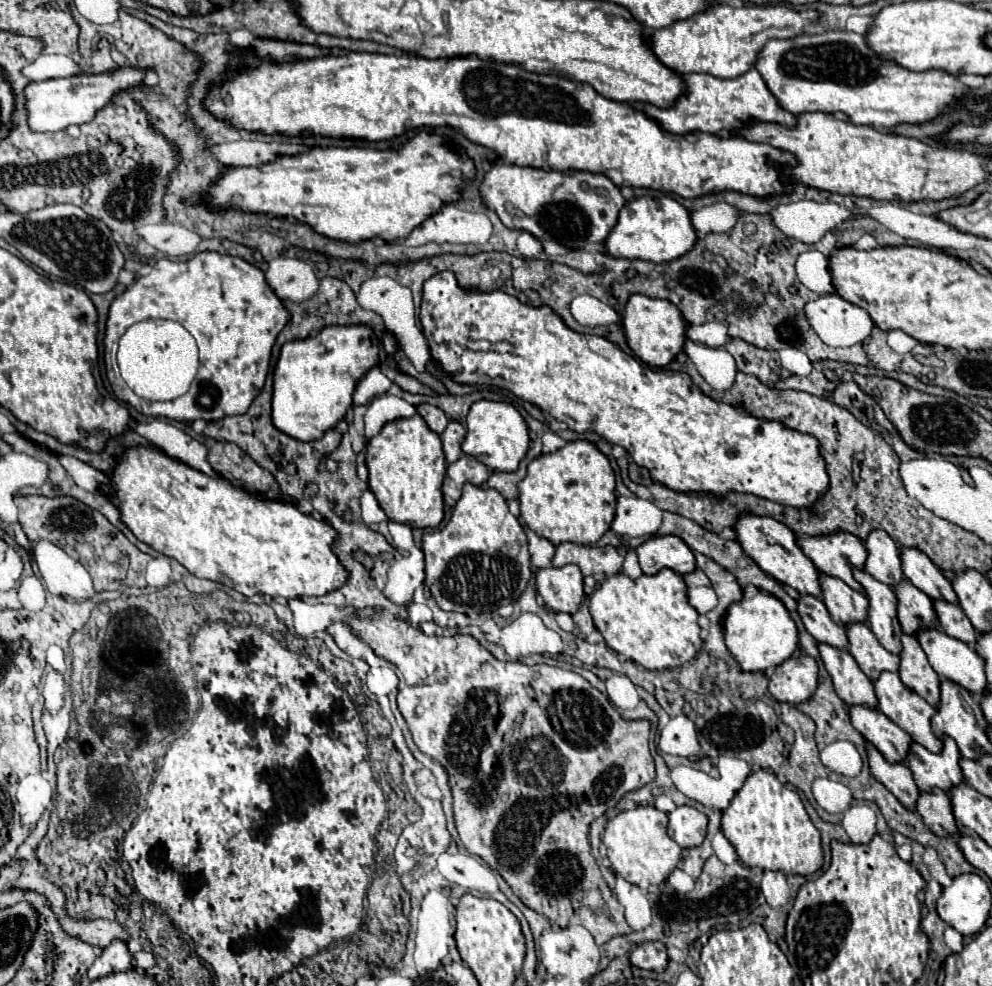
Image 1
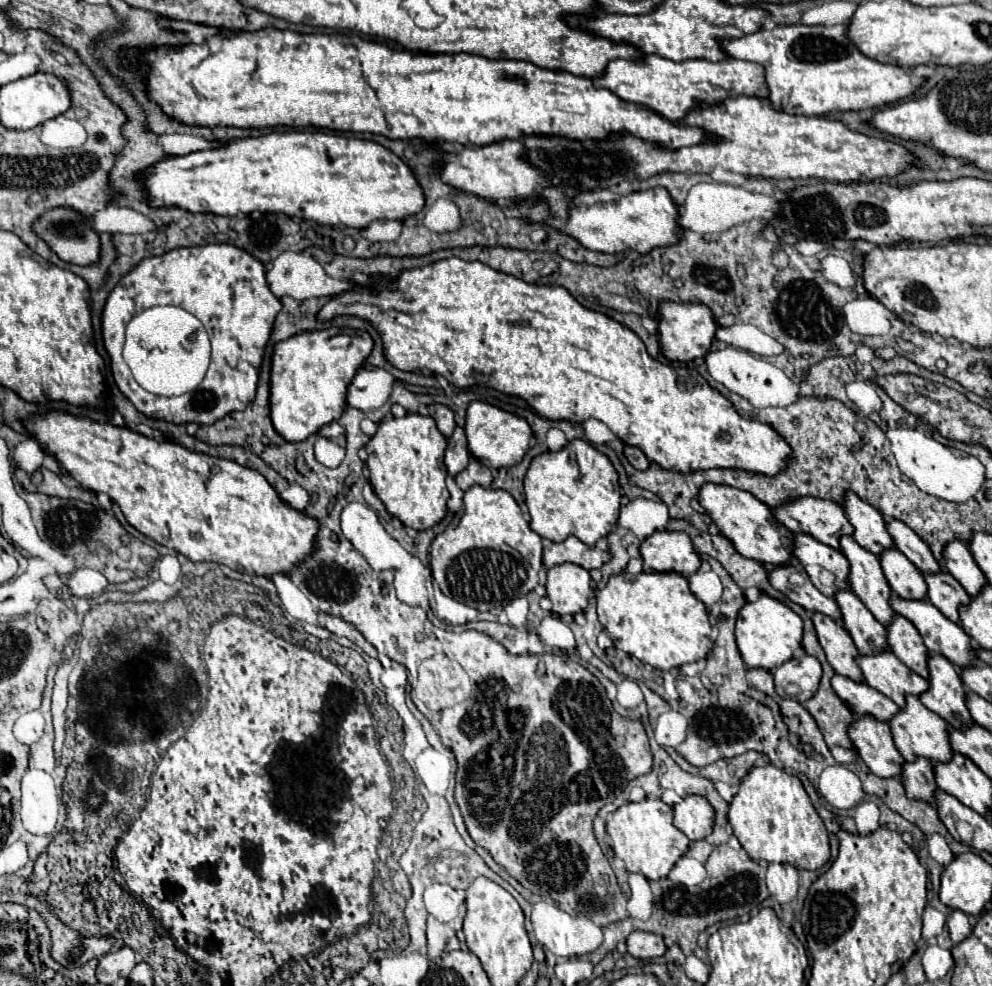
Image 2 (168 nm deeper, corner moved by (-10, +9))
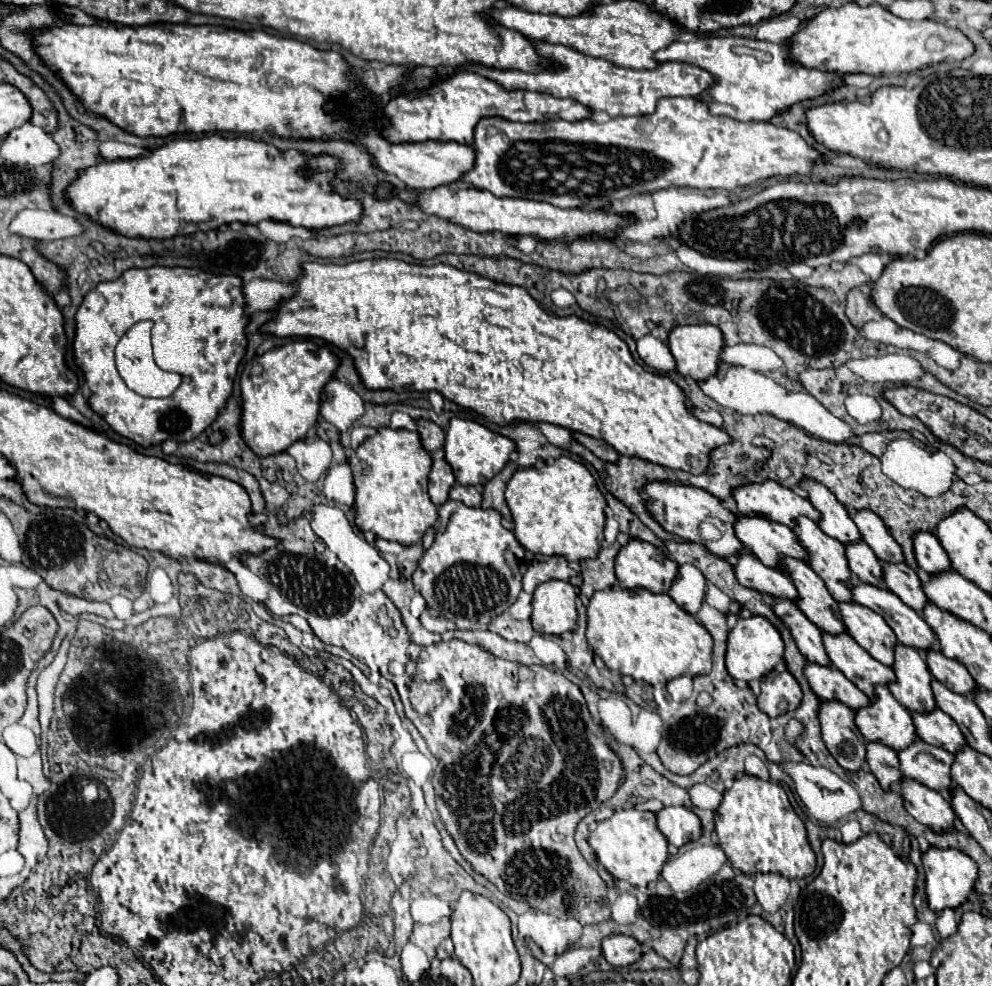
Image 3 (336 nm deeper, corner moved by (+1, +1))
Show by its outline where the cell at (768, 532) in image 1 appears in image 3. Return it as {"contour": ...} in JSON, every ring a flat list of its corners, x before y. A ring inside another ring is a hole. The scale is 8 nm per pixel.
{"contour":[[649,483,645,485,645,491,649,495,647,499,647,509,651,515,669,531,685,541,701,541,713,555,721,559,731,559,737,557,739,553,745,553,743,543,735,537,735,513,725,509,717,497,711,497,705,489,699,487,687,487,687,485,677,485,677,483],[701,527,713,527,711,533,703,535]]}

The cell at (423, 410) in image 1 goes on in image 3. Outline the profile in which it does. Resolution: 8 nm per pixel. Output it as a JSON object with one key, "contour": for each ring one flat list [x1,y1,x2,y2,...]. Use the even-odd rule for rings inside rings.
{"contour":[[419,419,417,427,419,427,417,431,421,435,421,443,423,443,423,447,429,453,433,453,433,451,443,447,443,443,445,443,445,431,439,425,435,425,433,421,427,421,427,419]]}

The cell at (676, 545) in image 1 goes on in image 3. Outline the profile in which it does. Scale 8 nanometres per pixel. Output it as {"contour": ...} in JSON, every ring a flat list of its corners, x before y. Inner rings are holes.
{"contour":[[631,539,615,559,615,573,621,587,643,587,653,593,667,593,677,577,679,565,655,545]]}

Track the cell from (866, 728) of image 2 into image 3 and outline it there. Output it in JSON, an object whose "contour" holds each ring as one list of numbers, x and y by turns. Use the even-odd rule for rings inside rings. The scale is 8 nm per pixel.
{"contour":[[821,701,821,733,829,753,849,771,859,771,867,763,867,741,855,729,855,711,837,701]]}

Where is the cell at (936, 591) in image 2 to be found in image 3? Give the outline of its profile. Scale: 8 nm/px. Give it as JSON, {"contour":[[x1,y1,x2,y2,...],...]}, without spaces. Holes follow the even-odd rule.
{"contour":[[883,563,883,577,887,589,893,591,901,601,905,601,917,613,923,613,923,605,927,605,927,595,923,593,923,583,919,575,907,563]]}

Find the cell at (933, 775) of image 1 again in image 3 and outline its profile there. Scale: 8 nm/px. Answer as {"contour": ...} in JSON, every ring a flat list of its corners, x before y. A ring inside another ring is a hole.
{"contour":[[877,687,877,701,871,701,871,705,867,709,859,709,855,711,855,723,861,731,861,735,867,741,883,741,883,745,899,751,899,749,907,749,907,745,911,745,911,741,915,741,917,733,915,733,915,723,911,721,911,713,893,697,893,693,887,687]]}

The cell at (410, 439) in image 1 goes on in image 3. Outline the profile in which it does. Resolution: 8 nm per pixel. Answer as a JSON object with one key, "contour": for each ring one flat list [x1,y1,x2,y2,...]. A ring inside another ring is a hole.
{"contour":[[381,427,377,433,359,445,357,451,351,453,349,467,353,471,353,483,357,489,355,497,355,523,361,531,373,531,375,537,387,539,387,541,397,541,401,545,413,545,419,543,425,535,425,531,437,521,437,507,431,503,429,493,427,493,427,477,431,471,431,455,423,449,419,441,417,431,407,431,407,429,391,429,391,427]]}

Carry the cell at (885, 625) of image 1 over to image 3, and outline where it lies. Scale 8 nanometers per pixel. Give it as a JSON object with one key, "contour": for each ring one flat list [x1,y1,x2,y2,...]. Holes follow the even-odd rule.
{"contour":[[799,517,797,519,797,527,793,529,801,541,801,545,807,549,809,557,811,557,811,569,825,581,829,593,835,597,835,601,843,603,851,603,851,581,853,581,853,573,847,565,847,555,843,553,843,543,835,541,833,537,825,535,817,523,813,523,811,519,807,517]]}

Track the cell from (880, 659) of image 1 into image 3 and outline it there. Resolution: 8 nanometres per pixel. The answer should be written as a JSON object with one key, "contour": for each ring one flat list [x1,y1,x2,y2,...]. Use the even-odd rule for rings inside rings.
{"contour":[[785,559,783,571,791,577,799,591,797,607,825,633,841,635,847,633,843,619,839,617,839,603,833,599,829,589,823,585,823,579,803,561]]}

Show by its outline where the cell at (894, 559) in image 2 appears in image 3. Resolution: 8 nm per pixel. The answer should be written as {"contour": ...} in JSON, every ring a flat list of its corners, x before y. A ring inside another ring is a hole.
{"contour":[[847,543,845,555,849,559,849,567,859,581,867,581,869,585,883,585,883,563,875,557,873,549,867,543]]}

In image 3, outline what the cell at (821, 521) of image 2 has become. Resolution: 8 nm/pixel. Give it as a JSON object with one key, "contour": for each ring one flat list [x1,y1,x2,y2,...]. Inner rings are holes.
{"contour":[[775,481,745,485,733,491,733,497,737,501,737,513,743,513,747,517,767,517,791,529,795,529,799,515,805,515,815,523,821,517,821,513,807,499,795,495,791,489]]}

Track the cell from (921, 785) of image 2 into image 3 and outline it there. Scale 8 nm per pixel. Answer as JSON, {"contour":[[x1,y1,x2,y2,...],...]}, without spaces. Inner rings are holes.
{"contour":[[867,743,867,765,883,789,891,789,893,783,901,783,903,779,899,757,895,757,893,749,881,743]]}

